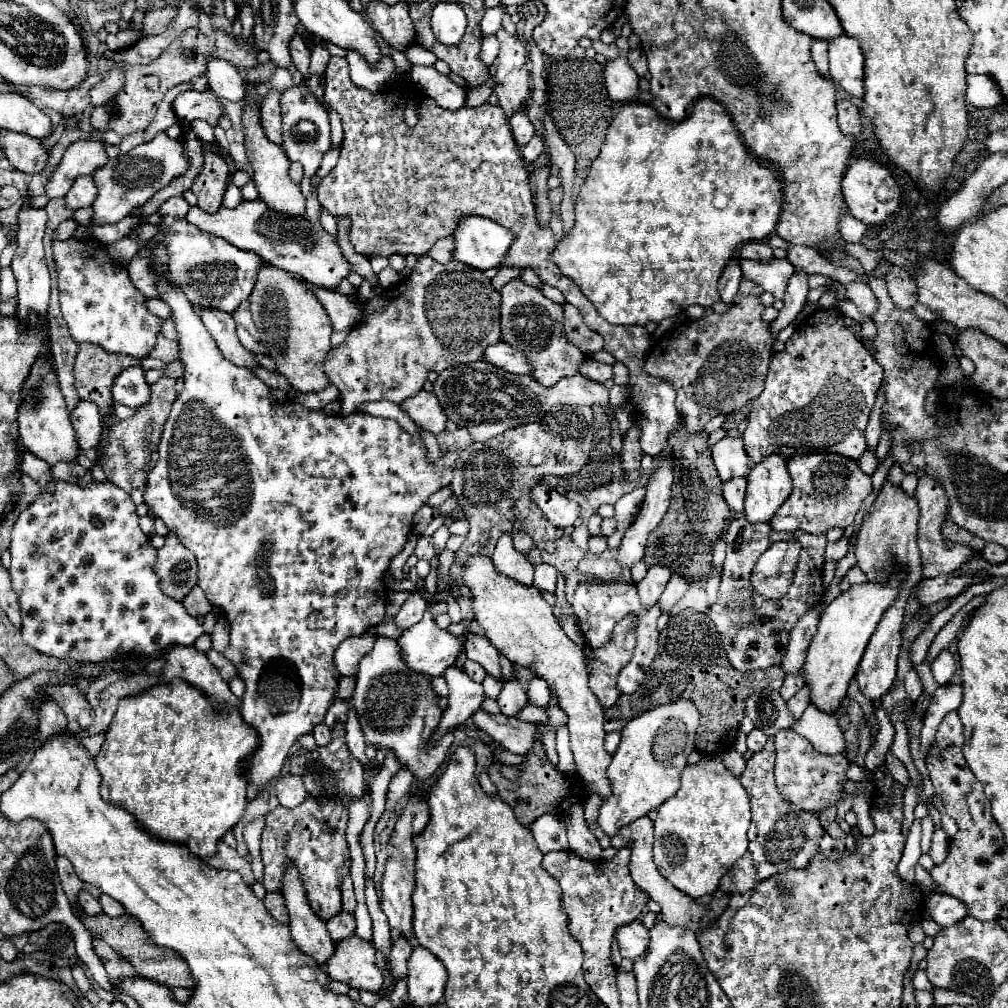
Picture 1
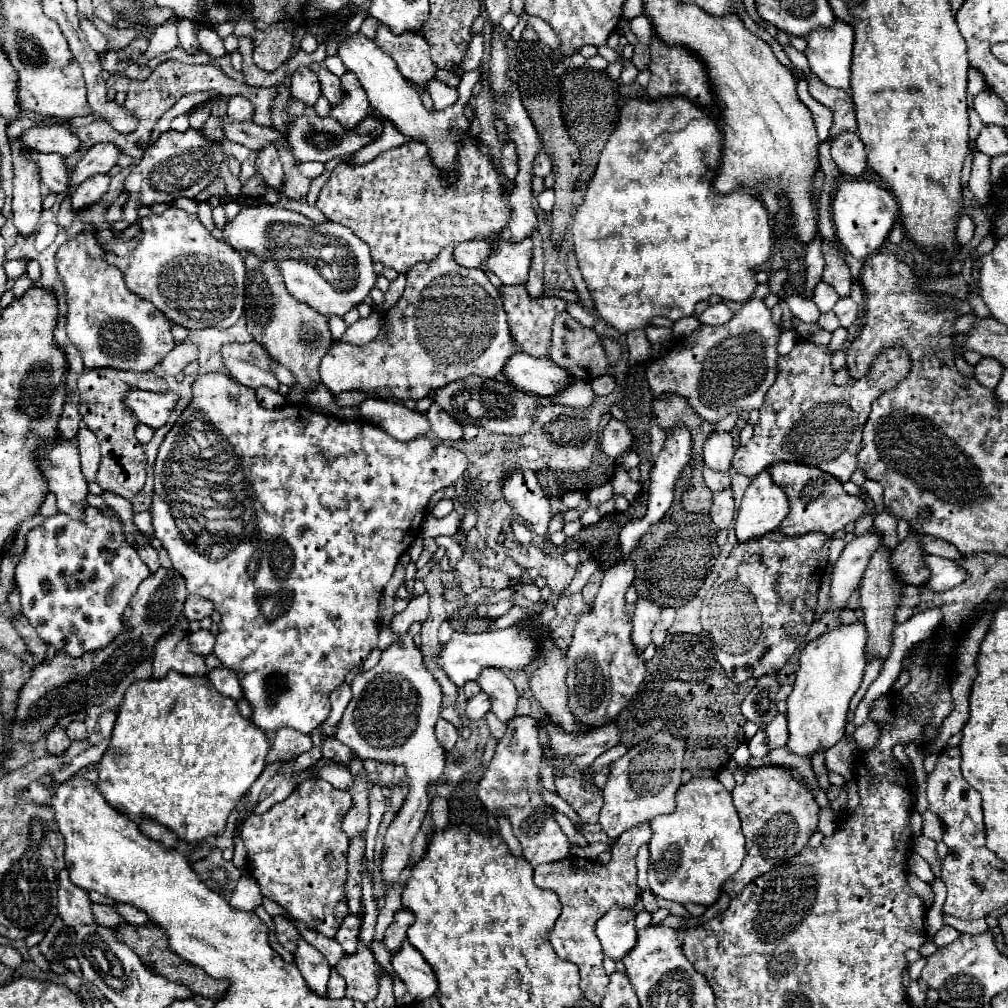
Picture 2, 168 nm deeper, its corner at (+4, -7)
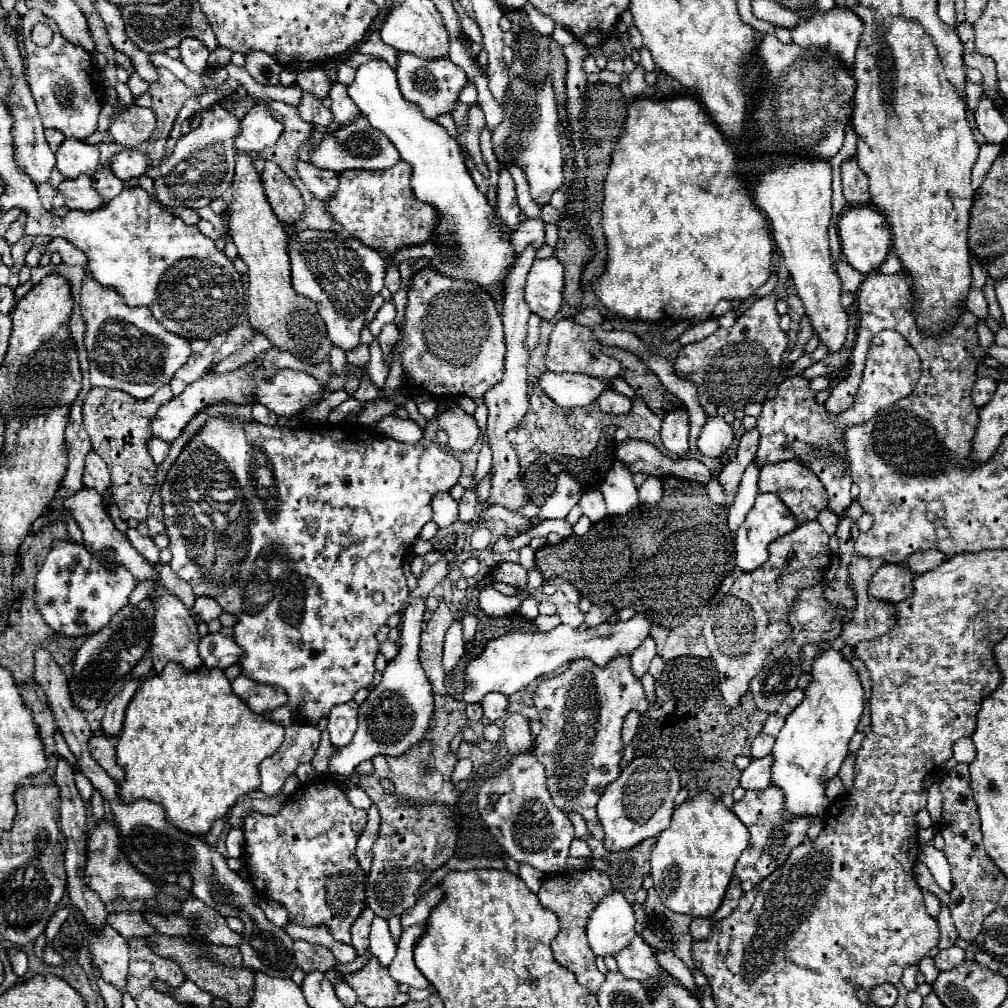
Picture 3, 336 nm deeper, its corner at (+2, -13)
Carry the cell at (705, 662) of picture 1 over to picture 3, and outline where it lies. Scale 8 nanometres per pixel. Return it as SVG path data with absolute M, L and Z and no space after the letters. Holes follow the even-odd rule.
M674 658L682 660L678 664L684 666L664 666L662 678L656 682L656 706L648 708L642 718L644 722L640 724L640 730L636 732L632 746L636 756L664 756L668 758L674 768L680 774L680 784L682 788L688 788L690 798L694 798L698 792L706 790L720 798L722 794L732 794L734 788L738 786L740 780L740 770L734 766L734 758L738 754L750 756L750 744L752 740L762 732L764 722L768 714L758 712L754 700L748 700L748 714L724 714L724 704L720 702L720 690L716 690L716 668L712 660L704 658Z

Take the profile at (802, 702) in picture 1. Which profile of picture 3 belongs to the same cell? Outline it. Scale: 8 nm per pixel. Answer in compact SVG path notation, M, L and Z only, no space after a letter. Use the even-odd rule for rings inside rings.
M766 756L762 760L752 760L750 766L742 772L742 778L740 778L740 786L744 790L766 790L770 786L768 782L768 772L772 768L772 756Z

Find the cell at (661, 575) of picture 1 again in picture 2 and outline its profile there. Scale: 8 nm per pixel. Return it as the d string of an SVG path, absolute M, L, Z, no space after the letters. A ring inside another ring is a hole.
M638 598L632 614L632 642L636 648L644 650L650 642L650 630L660 616L660 604L648 598Z

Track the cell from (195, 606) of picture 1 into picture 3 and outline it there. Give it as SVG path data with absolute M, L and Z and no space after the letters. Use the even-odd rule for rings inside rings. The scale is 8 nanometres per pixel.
M200 596L200 598L196 598L196 604L194 604L192 612L194 612L202 622L210 622L210 620L214 620L214 618L218 618L218 616L222 614L222 608L220 608L220 604L218 604L214 598Z

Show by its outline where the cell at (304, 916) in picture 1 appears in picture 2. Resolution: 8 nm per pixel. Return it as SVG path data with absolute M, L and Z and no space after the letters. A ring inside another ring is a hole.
M298 938L298 948L294 952L294 962L302 972L306 984L320 996L326 996L326 984L330 978L330 964L322 952L310 946L304 938Z

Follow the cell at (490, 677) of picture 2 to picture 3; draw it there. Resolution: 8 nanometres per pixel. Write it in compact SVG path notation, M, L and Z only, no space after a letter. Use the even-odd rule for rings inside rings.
M508 712L504 722L504 742L510 756L530 752L534 746L534 738L528 728L528 718L518 712Z

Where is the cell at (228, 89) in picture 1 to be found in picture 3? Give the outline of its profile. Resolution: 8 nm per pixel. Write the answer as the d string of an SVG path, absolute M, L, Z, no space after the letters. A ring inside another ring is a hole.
M260 102L244 116L244 130L240 132L240 138L236 138L236 148L244 152L262 152L274 146L282 132L284 126L274 120L264 110L264 102Z

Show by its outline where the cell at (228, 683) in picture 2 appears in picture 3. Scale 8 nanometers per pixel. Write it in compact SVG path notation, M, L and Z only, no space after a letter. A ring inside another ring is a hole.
M238 676L236 680L232 680L232 688L258 714L272 712L288 704L288 696L284 694L284 690L280 690L278 686L254 682L246 676Z

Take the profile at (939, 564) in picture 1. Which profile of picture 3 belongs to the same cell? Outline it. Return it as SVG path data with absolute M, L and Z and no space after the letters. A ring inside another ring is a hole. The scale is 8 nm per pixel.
M884 564L868 582L868 598L902 602L912 594L914 574L902 564Z

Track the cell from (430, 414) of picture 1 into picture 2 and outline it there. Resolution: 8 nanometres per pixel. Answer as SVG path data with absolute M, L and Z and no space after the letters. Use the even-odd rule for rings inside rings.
M434 402L424 416L428 418L432 432L440 438L440 440L462 440L462 426L458 426L458 422L454 422L450 416L446 416L446 412L442 412L442 408L438 408L438 404Z

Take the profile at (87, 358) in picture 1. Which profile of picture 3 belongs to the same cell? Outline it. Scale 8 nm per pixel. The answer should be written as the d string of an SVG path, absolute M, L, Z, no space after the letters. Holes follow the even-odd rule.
M170 386L160 388L146 400L136 400L120 390L92 388L84 402L84 428L90 436L92 450L108 464L112 474L112 492L120 508L122 520L146 520L148 504L156 488L156 464L150 458L146 444L152 438L150 420L160 406L172 398Z

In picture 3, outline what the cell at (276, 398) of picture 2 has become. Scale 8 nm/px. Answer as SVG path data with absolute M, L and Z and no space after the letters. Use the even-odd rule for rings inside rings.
M254 404L252 406L252 420L254 422L262 422L262 424L270 424L270 426L274 426L278 422L278 418L262 404Z

